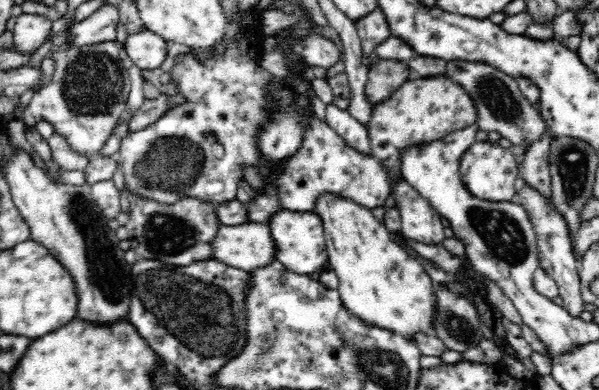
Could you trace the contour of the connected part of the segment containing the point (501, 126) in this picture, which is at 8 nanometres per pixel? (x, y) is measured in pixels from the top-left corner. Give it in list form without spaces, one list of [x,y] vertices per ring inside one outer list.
[[[448,61],[444,75],[460,84],[474,100],[479,129],[497,131],[510,143],[528,147],[546,132],[546,123],[541,111],[536,112],[533,103],[521,92],[516,79],[499,69],[487,63]]]

